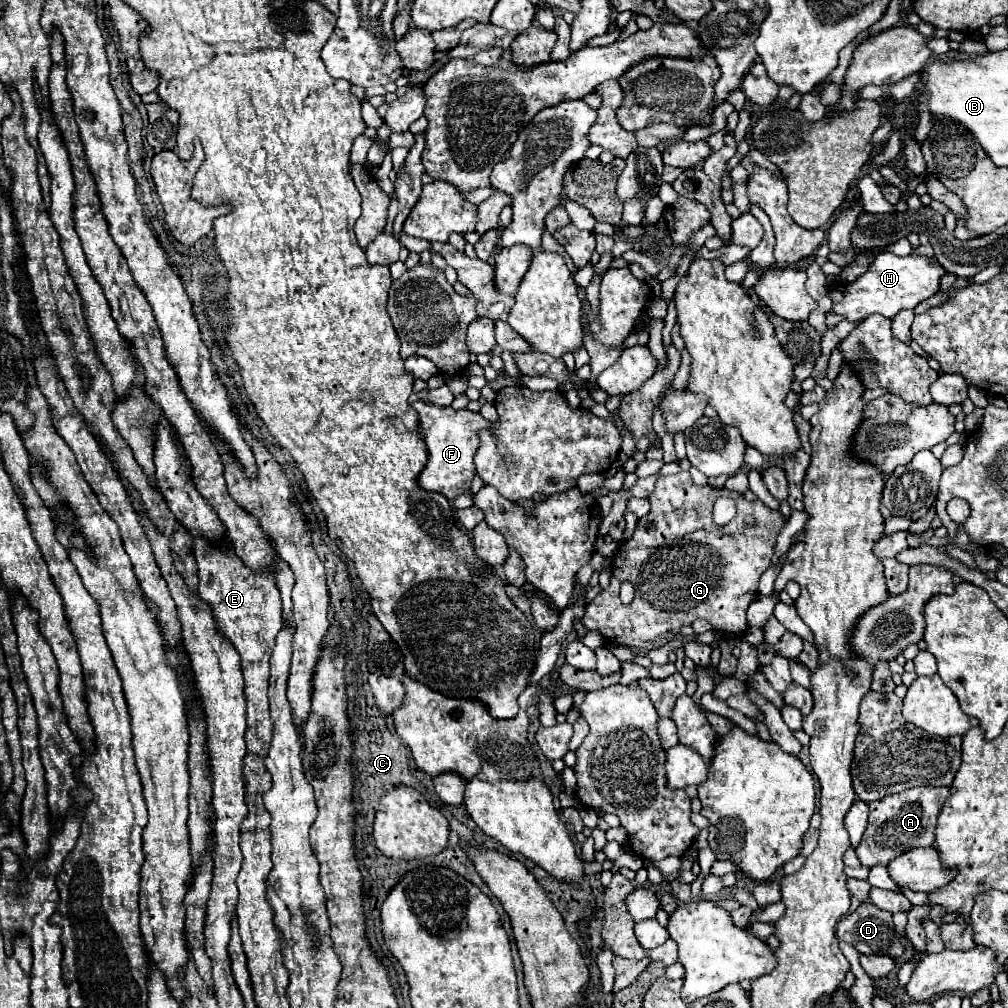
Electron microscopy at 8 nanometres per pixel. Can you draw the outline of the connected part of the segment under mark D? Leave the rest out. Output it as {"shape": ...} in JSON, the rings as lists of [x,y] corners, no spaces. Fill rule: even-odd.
{"shape":[[[862,902],[854,914],[838,924],[836,936],[852,944],[860,954],[886,954],[900,958],[904,954],[902,938],[892,930],[890,912],[884,912],[870,902]]]}

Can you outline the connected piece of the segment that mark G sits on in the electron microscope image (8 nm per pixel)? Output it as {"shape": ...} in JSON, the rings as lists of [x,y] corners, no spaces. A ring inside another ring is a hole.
{"shape":[[[680,470],[678,474],[672,474],[672,476],[660,476],[656,480],[654,492],[648,496],[648,502],[652,506],[650,512],[638,520],[632,540],[622,542],[618,546],[618,552],[612,558],[610,586],[606,590],[602,590],[586,606],[582,624],[588,630],[602,632],[608,638],[608,642],[612,642],[612,644],[636,646],[640,650],[654,648],[652,642],[655,637],[666,634],[668,631],[672,631],[672,634],[676,636],[680,626],[692,624],[696,618],[708,620],[712,624],[712,628],[720,634],[743,635],[748,630],[746,610],[748,610],[750,602],[758,596],[758,578],[772,562],[776,538],[778,538],[780,530],[786,526],[786,518],[780,514],[780,510],[772,510],[760,500],[748,502],[738,492],[732,492],[726,488],[716,490],[708,484],[698,486],[692,482],[690,474],[684,470]],[[720,496],[732,498],[736,502],[736,518],[724,526],[718,526],[712,518],[712,506]],[[746,516],[754,518],[752,526],[748,526],[744,522]],[[650,520],[656,524],[656,528],[654,528],[654,532],[646,534],[644,524]],[[622,582],[632,582],[636,588],[636,596],[634,596],[632,604],[628,604],[628,606],[624,606],[618,600]]]}

